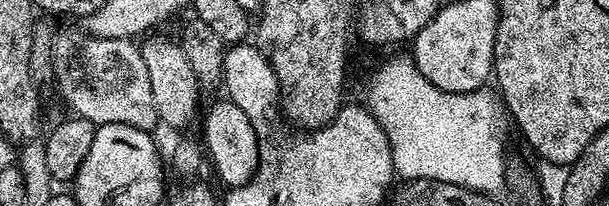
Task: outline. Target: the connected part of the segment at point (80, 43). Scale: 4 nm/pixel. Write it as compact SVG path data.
M74 31L75 33L67 33L61 36L53 47L53 67L55 69L55 77L59 87L59 93L66 105L74 112L72 113L80 120L88 121L92 125L98 127L101 125L127 125L133 126L134 129L141 129L147 132L152 132L154 126L158 126L159 120L156 115L156 107L153 103L152 83L149 80L149 71L146 70L145 59L143 57L140 46L130 38L99 38L87 34L82 31Z

